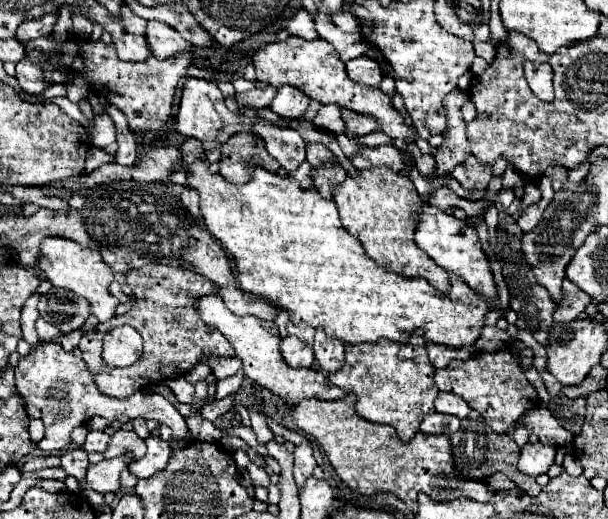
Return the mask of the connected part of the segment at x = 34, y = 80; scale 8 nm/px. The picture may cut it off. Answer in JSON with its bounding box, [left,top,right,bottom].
[17,57,47,95]

